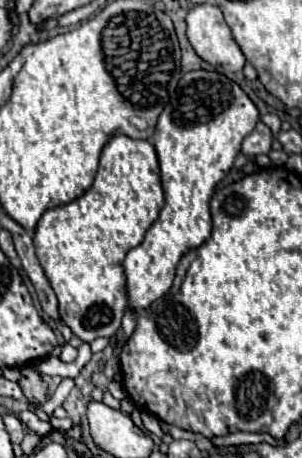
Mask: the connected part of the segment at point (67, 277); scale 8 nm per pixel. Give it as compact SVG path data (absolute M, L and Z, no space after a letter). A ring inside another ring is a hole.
M115 134L115 136L105 144L105 148L103 148L103 152L101 152L99 172L97 172L97 176L95 176L93 186L91 186L81 198L77 198L77 200L73 200L73 202L69 202L69 204L65 204L65 206L51 208L51 210L47 210L47 212L41 216L41 220L39 220L37 228L35 228L35 236L33 236L35 254L37 254L37 258L39 258L39 262L41 262L41 266L43 266L43 272L45 272L45 276L47 276L51 288L53 288L55 294L57 294L61 320L63 320L63 322L73 330L73 334L75 334L77 338L81 338L83 342L93 342L93 340L99 338L99 336L111 338L111 336L117 334L117 330L119 330L119 326L121 326L121 318L123 318L123 314L125 314L125 310L127 310L125 274L123 274L121 264L123 264L127 252L129 252L131 248L135 248L137 244L143 242L145 232L147 232L149 226L159 218L159 212L161 212L163 204L165 204L165 200L163 200L163 190L161 190L161 180L159 180L159 162L157 162L157 152L155 152L153 144L151 144L149 140L133 140L133 138L125 136L125 134Z

